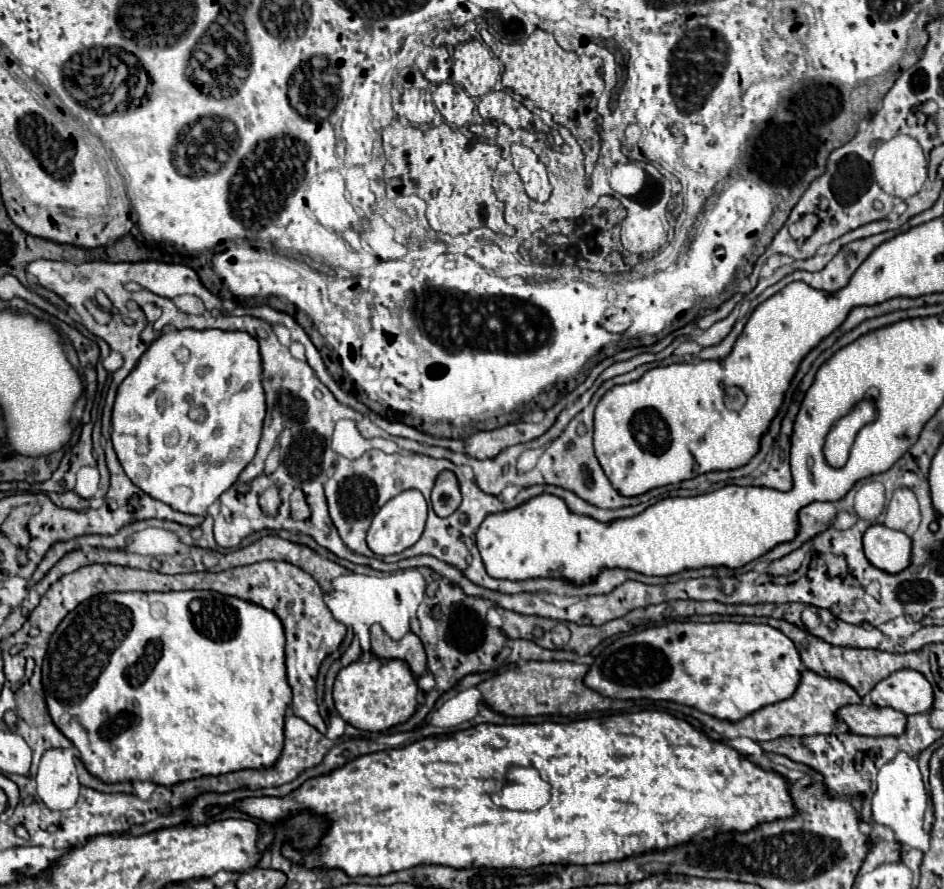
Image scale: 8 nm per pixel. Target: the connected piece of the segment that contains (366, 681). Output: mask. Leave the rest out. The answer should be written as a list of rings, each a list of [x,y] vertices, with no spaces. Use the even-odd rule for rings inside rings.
[[[372,659],[370,663],[354,661],[344,667],[334,683],[334,703],[340,717],[362,731],[388,731],[406,723],[416,711],[418,685],[404,661]]]

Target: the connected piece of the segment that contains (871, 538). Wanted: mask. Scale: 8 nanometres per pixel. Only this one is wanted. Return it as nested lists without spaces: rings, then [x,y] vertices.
[[[870,525],[864,533],[864,555],[866,559],[890,575],[908,569],[911,561],[912,542],[902,531],[886,525]]]

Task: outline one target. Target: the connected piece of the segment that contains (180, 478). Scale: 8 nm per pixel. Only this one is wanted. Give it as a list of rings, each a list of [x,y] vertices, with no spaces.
[[[182,329],[182,331],[168,331],[162,337],[158,337],[148,347],[148,351],[142,355],[140,365],[136,365],[134,371],[118,387],[116,403],[114,403],[114,409],[112,409],[112,445],[114,445],[114,451],[120,459],[120,465],[124,467],[124,471],[132,479],[132,483],[136,483],[136,487],[140,487],[146,495],[152,495],[152,499],[168,503],[168,507],[172,507],[174,511],[204,517],[208,507],[226,489],[230,489],[236,483],[242,469],[256,455],[256,447],[258,447],[260,431],[262,431],[262,421],[264,421],[264,415],[266,415],[266,403],[264,403],[264,391],[262,391],[260,377],[262,377],[262,367],[260,367],[258,341],[252,339],[248,333],[240,333],[240,331],[228,333],[228,331],[218,331],[218,329],[210,329],[210,331]]]

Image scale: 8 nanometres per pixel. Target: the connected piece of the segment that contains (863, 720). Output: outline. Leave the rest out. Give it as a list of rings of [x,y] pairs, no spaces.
[[[846,705],[838,711],[838,717],[850,727],[852,733],[870,735],[870,737],[886,737],[886,735],[902,735],[906,731],[906,715],[892,707],[876,707],[876,705]]]

